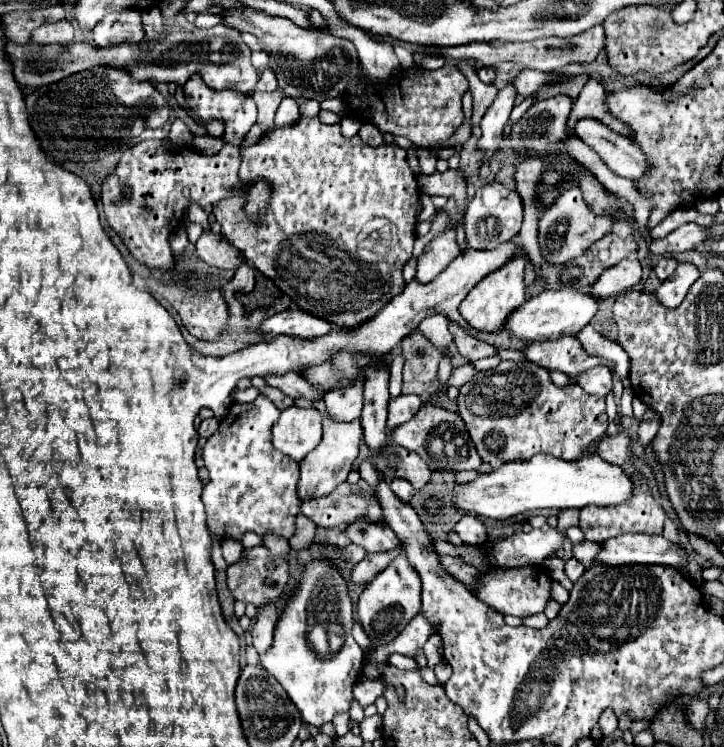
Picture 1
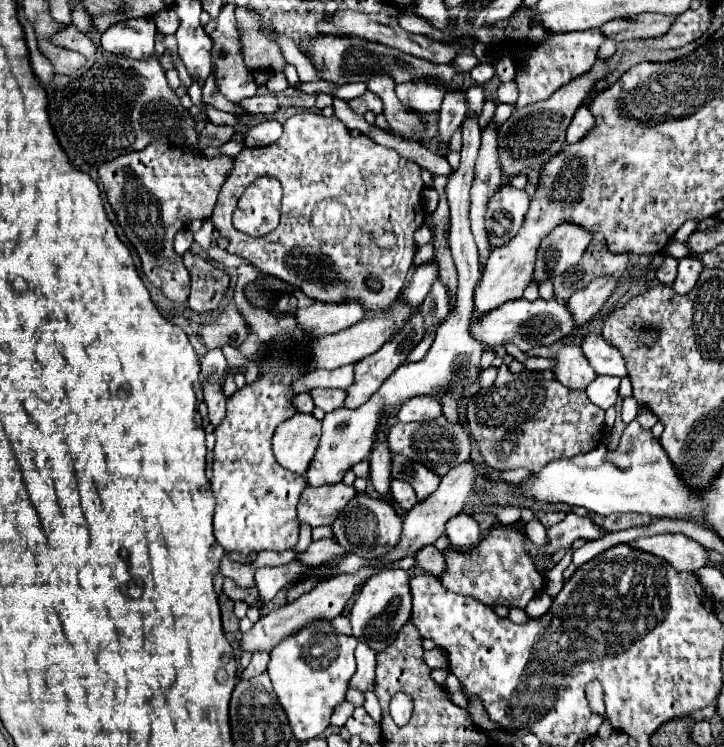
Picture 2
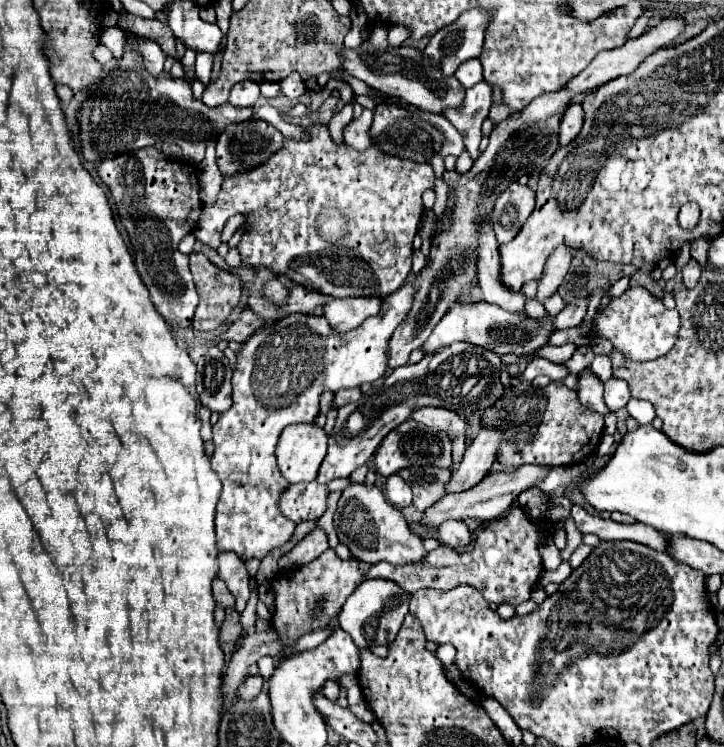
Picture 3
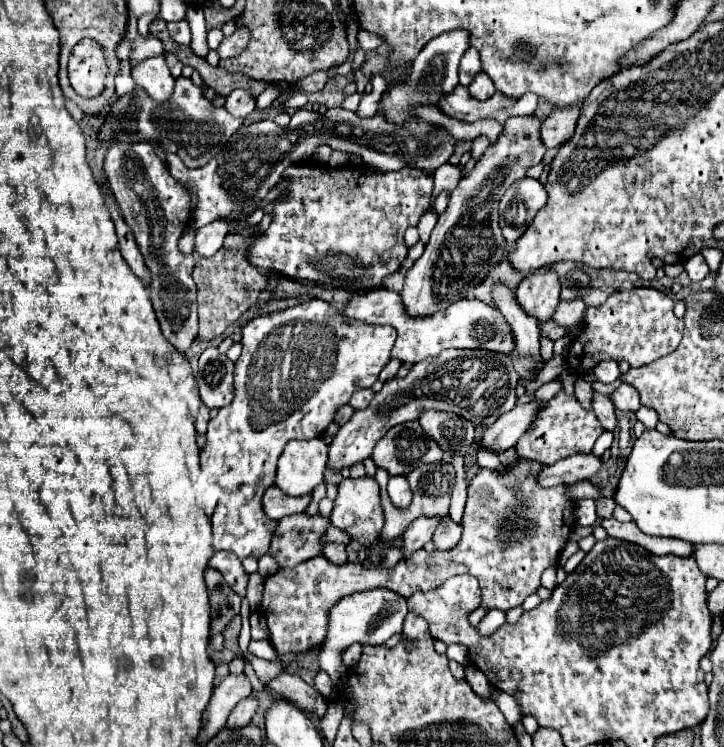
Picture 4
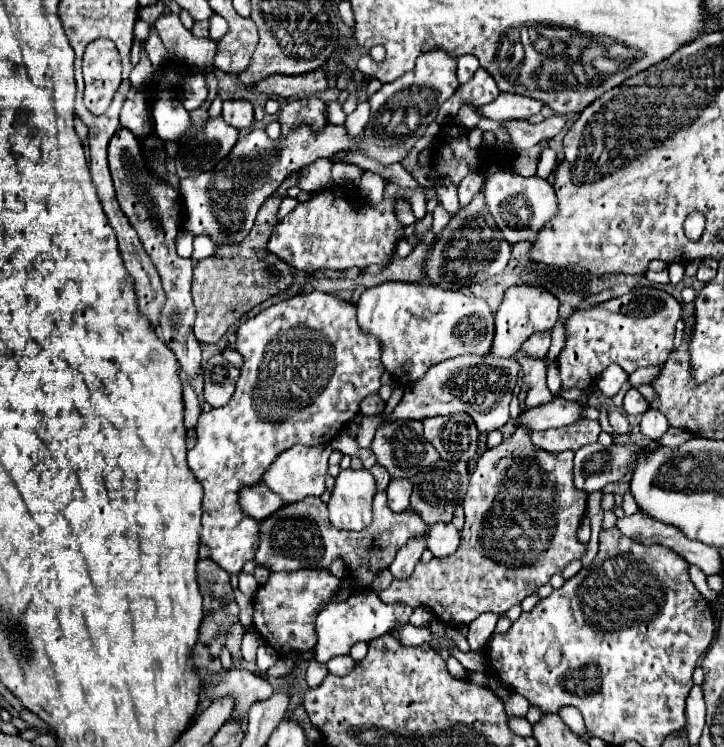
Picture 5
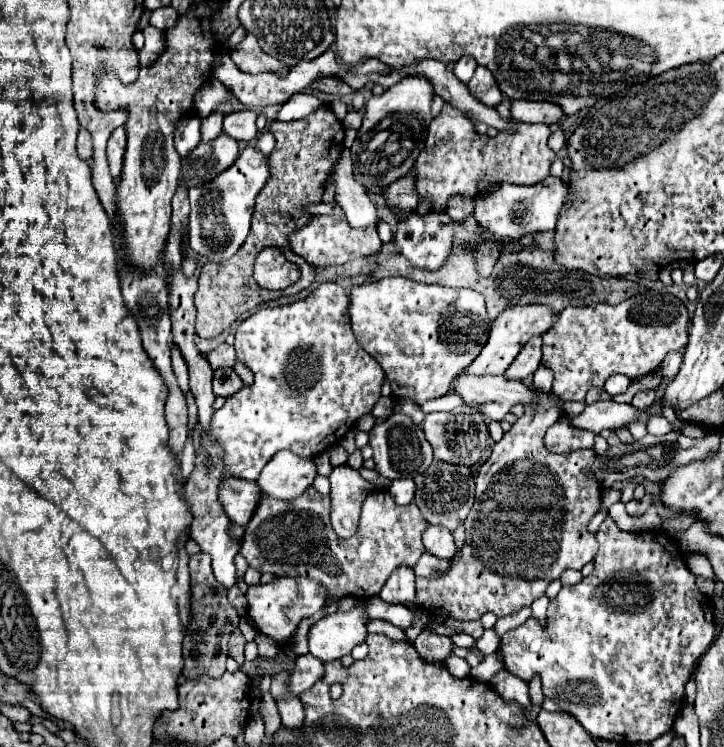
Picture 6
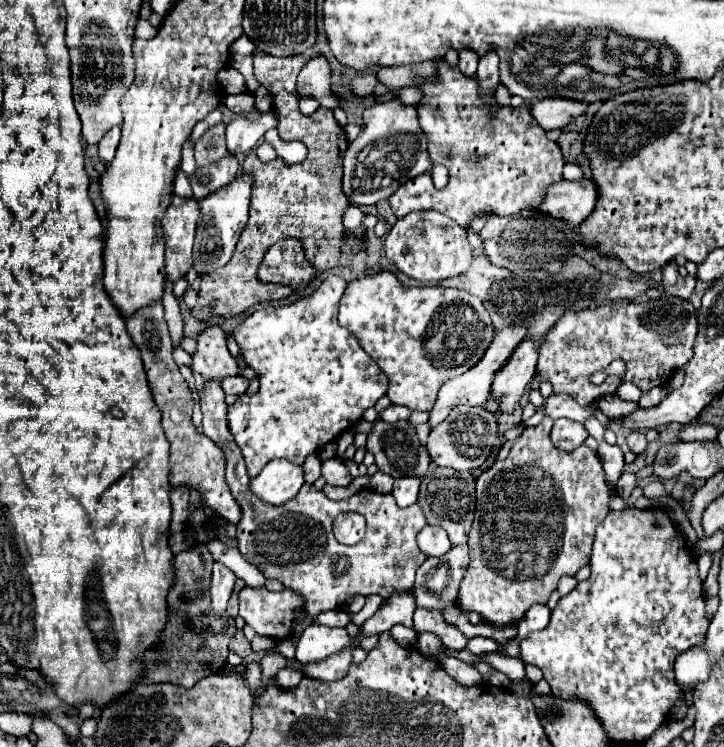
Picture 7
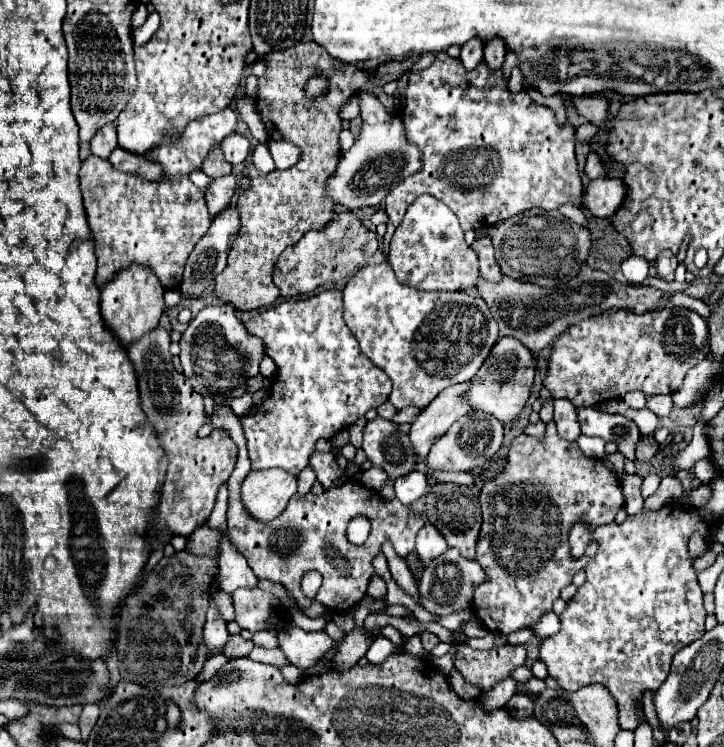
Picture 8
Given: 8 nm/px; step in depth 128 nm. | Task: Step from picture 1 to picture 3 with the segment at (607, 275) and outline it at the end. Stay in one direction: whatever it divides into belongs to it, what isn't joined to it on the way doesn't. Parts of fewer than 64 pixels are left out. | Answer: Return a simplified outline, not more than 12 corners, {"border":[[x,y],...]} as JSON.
{"border":[[588,296],[568,302],[554,320],[556,330],[578,326]]}

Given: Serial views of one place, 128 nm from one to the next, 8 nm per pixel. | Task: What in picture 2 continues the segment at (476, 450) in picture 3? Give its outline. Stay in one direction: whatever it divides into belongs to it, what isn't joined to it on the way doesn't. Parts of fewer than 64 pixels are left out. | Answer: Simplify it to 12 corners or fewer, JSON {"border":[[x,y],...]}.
{"border":[[472,462],[442,476],[438,492],[404,516],[402,540],[378,566],[434,544],[462,512],[476,472]]}

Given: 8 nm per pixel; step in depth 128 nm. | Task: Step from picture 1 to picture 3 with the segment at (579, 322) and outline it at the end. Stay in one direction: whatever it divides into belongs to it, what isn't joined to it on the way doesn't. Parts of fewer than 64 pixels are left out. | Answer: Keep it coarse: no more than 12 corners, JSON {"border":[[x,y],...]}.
{"border":[[454,304],[436,324],[426,352],[470,342],[524,356],[554,334],[496,304]]}

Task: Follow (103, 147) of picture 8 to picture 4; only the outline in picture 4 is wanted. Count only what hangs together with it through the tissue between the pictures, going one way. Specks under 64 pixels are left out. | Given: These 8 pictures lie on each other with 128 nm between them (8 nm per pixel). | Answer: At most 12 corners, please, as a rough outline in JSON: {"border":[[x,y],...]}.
{"border":[[150,142],[110,144],[104,176],[150,272],[162,332],[198,334],[190,192]]}

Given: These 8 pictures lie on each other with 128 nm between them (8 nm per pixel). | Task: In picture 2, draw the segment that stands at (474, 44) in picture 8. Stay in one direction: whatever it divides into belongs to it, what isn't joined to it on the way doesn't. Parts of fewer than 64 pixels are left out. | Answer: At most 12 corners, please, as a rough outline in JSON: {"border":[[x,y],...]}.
{"border":[[490,62],[470,70],[478,86],[486,84],[496,72]]}

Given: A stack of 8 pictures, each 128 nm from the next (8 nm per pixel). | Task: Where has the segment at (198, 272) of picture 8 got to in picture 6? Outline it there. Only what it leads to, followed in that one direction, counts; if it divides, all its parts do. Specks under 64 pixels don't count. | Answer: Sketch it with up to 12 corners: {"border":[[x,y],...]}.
{"border":[[246,146],[188,186],[190,250],[232,258],[248,236],[268,158]]}

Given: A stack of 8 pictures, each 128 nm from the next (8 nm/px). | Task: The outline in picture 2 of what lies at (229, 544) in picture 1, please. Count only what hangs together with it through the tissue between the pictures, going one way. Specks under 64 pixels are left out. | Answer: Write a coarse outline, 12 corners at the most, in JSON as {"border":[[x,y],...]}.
{"border":[[222,558],[220,570],[242,588],[254,586],[254,570],[240,562]]}

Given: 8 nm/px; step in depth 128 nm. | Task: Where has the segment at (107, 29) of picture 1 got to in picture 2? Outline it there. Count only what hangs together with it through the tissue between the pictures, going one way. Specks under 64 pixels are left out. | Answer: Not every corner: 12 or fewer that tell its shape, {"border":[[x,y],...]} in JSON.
{"border":[[152,16],[124,20],[100,34],[106,52],[150,58]]}

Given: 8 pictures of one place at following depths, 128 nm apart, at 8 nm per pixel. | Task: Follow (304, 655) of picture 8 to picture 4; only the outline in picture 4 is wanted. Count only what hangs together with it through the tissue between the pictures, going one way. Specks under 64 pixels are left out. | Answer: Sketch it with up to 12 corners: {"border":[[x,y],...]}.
{"border":[[386,588],[342,598],[318,652],[344,680],[340,652],[384,644],[402,630],[406,598]]}

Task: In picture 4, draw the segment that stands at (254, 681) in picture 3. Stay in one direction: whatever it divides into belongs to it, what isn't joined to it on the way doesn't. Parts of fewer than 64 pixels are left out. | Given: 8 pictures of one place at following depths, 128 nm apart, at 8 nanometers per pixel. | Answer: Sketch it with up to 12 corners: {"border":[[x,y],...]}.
{"border":[[256,694],[244,698],[230,712],[226,726],[244,726],[252,720]]}

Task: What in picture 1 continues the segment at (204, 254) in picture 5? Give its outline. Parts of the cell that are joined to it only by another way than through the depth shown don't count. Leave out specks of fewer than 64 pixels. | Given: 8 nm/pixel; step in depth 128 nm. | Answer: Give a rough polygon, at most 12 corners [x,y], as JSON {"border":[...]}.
{"border":[[318,118],[242,148],[224,238],[338,328],[406,286],[418,182]]}

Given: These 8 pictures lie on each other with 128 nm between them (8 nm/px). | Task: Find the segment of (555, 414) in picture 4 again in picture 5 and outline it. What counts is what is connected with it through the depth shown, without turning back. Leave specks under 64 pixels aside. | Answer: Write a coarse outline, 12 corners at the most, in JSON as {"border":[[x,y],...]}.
{"border":[[598,420],[530,432],[532,444],[564,452],[596,442]]}

